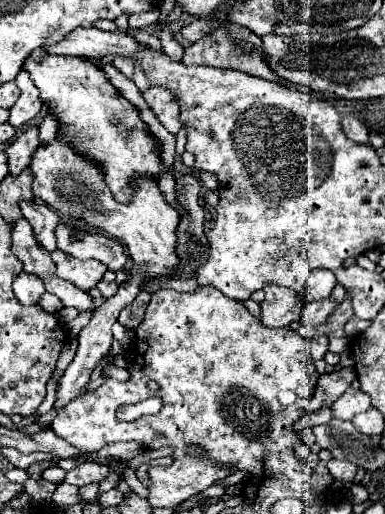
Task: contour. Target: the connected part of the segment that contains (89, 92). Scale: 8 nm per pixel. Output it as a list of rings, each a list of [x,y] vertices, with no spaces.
[[[38,48],[26,58],[24,68],[30,72],[32,82],[40,90],[40,100],[58,116],[64,140],[68,140],[78,152],[102,164],[106,184],[114,198],[120,202],[130,200],[130,178],[134,174],[156,178],[166,170],[158,154],[158,142],[152,138],[138,110],[108,82],[106,74],[96,64],[82,58],[50,56]]]

